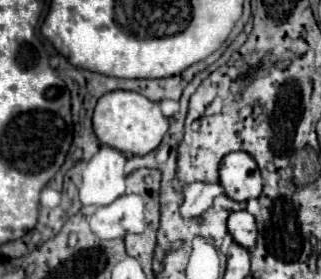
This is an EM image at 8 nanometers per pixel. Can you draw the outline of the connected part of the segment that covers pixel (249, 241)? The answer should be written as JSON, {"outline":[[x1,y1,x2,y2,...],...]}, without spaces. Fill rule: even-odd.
{"outline":[[231,212,229,220,227,220,227,230,231,234,231,238,243,246,243,248,253,248,255,246,255,238,257,238,257,228,255,228,255,218,247,212]]}

